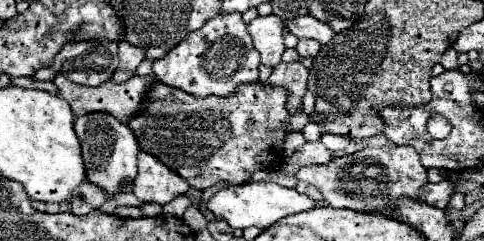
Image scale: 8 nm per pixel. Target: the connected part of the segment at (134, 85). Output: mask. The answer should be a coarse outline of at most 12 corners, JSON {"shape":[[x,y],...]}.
{"shape":[[56,75],[56,95],[76,117],[102,111],[122,123],[140,111],[156,83],[134,75],[100,87]]}

